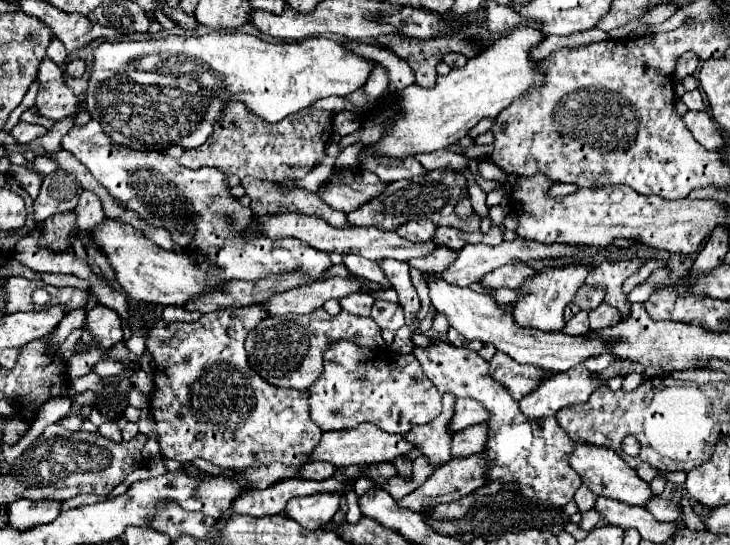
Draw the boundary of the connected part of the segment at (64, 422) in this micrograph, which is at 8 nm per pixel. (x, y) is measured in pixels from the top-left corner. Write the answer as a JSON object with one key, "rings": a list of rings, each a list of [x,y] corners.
{"rings":[[[68,415],[68,417],[60,419],[58,425],[62,425],[64,429],[68,429],[68,431],[72,431],[72,433],[76,433],[76,431],[82,431],[82,423],[84,423],[84,421],[86,421],[86,419],[84,419],[82,415]]]}

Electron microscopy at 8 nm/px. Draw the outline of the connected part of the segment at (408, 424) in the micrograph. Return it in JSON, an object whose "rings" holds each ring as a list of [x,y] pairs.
{"rings":[[[346,339],[328,345],[324,371],[308,391],[310,417],[322,431],[342,431],[360,423],[372,423],[386,433],[404,435],[414,425],[434,421],[442,411],[442,395],[424,375],[414,355],[360,347]]]}

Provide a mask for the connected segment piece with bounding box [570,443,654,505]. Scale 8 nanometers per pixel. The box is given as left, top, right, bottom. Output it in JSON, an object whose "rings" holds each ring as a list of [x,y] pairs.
{"rings":[[[578,443],[576,451],[570,455],[572,467],[580,473],[582,483],[588,485],[596,495],[618,499],[630,505],[646,505],[654,499],[654,493],[646,481],[642,481],[632,467],[624,463],[624,459],[606,447],[588,447],[588,443]]]}

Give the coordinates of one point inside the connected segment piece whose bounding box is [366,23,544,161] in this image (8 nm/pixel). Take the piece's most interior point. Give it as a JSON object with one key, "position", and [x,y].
{"position":[432,119]}

